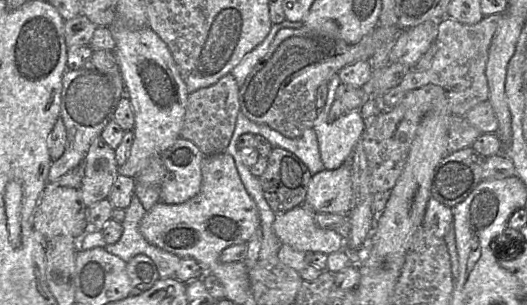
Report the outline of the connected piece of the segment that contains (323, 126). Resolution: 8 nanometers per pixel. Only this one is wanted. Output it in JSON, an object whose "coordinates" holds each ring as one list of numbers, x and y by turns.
{"coordinates":[[337,74,330,78,326,104,321,110,317,110,313,123,321,159,328,170,339,168,349,159,365,129,365,119,359,108,347,111,336,120,329,121,329,111,336,100,335,92,340,84]]}

